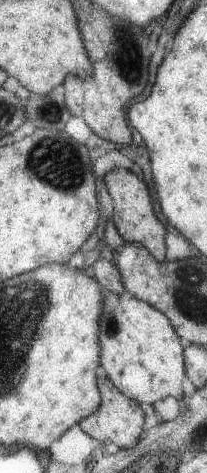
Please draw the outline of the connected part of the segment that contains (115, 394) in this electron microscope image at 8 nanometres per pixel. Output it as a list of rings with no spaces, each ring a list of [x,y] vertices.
[[[101,371],[98,373],[97,387],[101,393],[101,404],[97,411],[78,422],[81,430],[102,444],[113,442],[119,449],[134,447],[145,430],[145,412],[141,404],[138,401],[131,400],[130,397],[123,396],[123,393],[115,388],[114,383]]]

